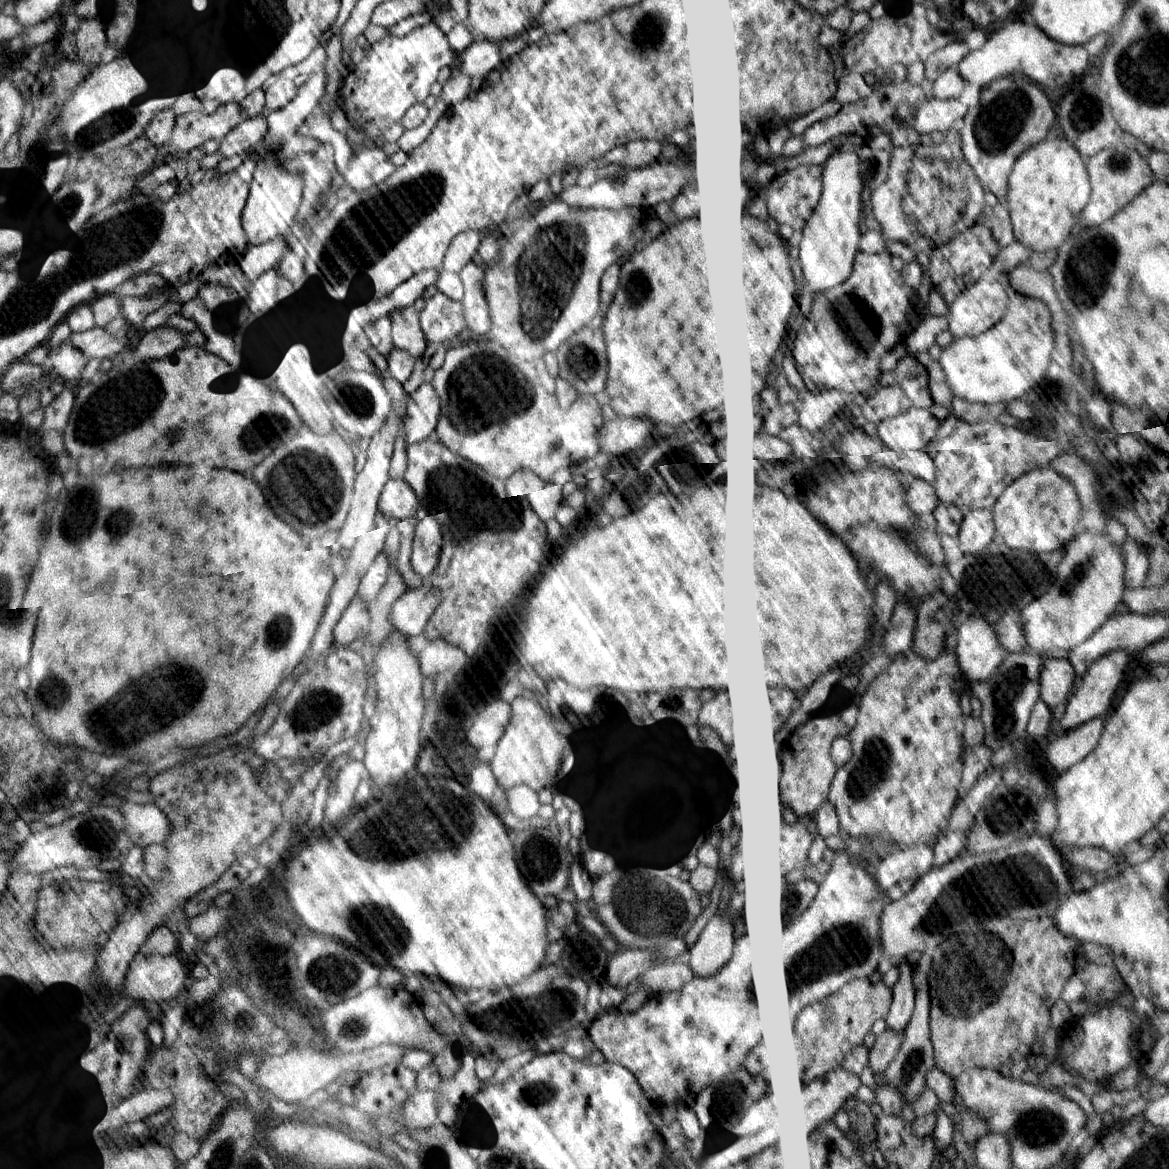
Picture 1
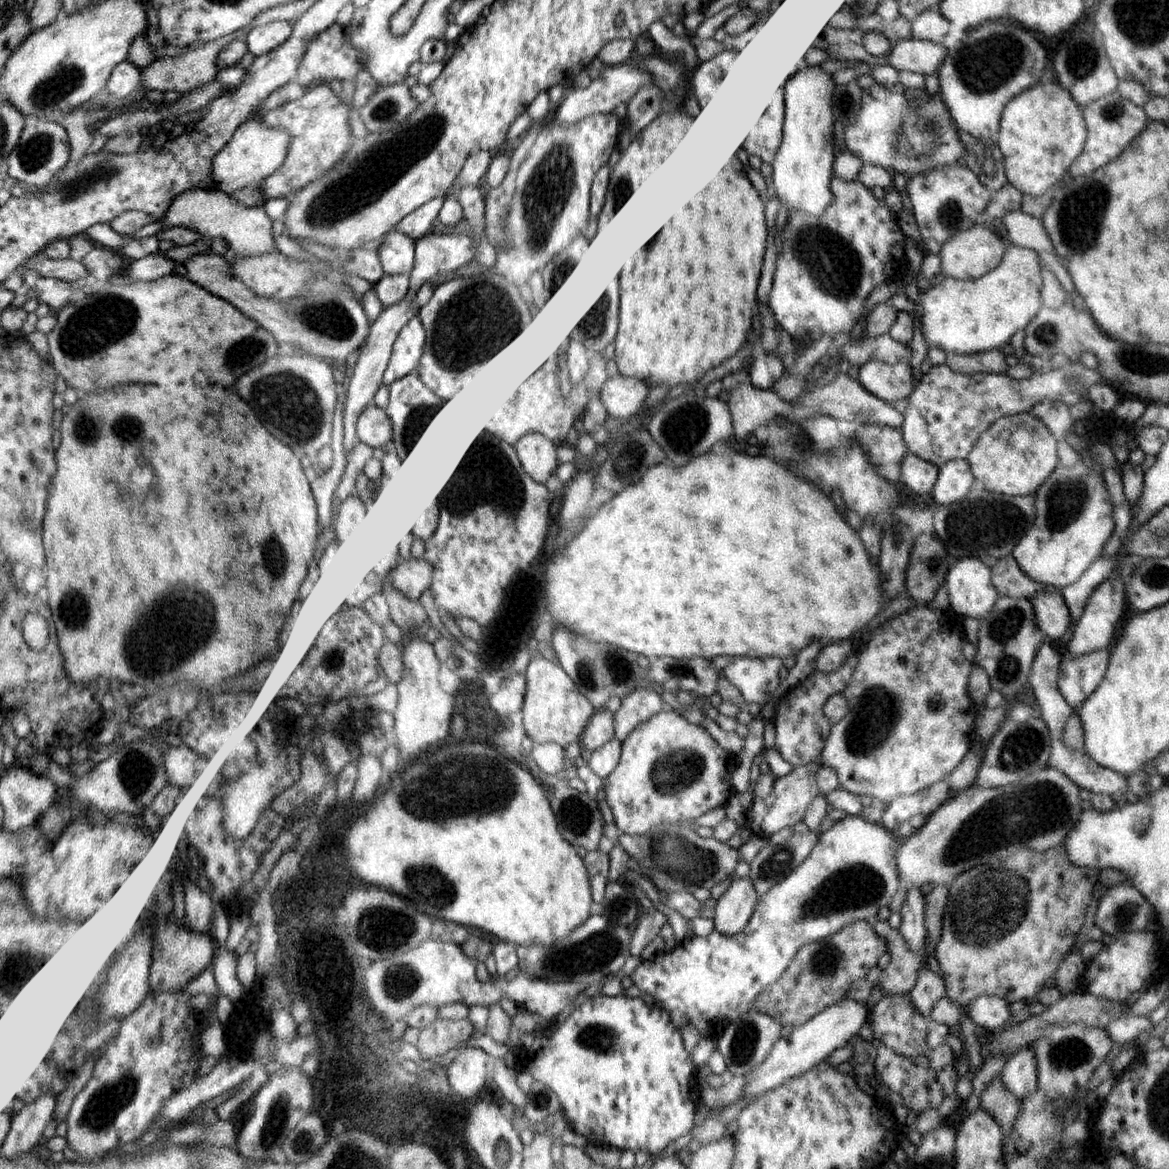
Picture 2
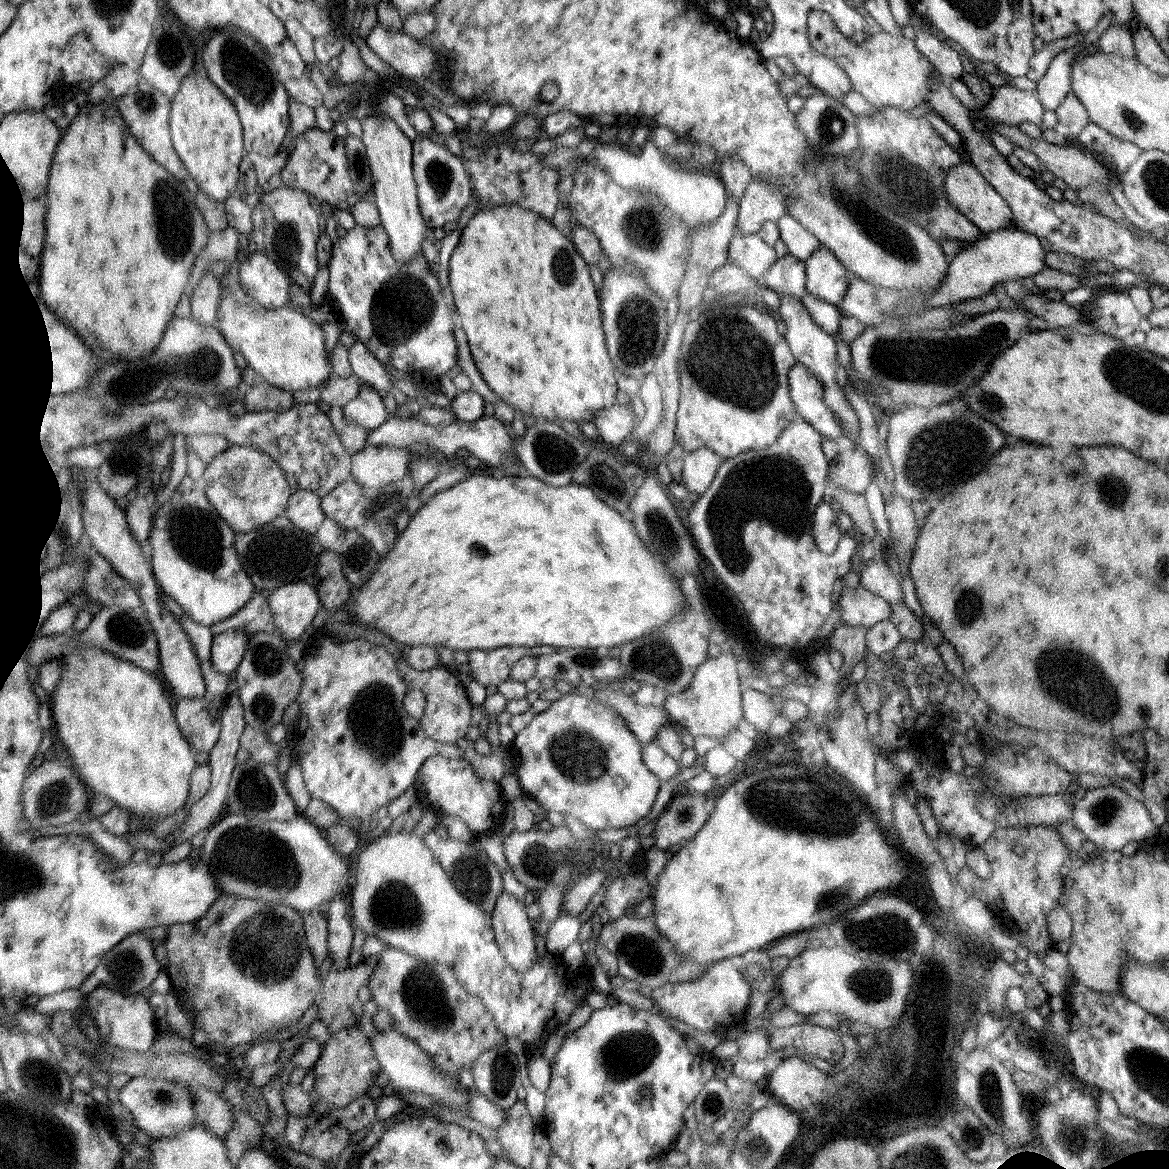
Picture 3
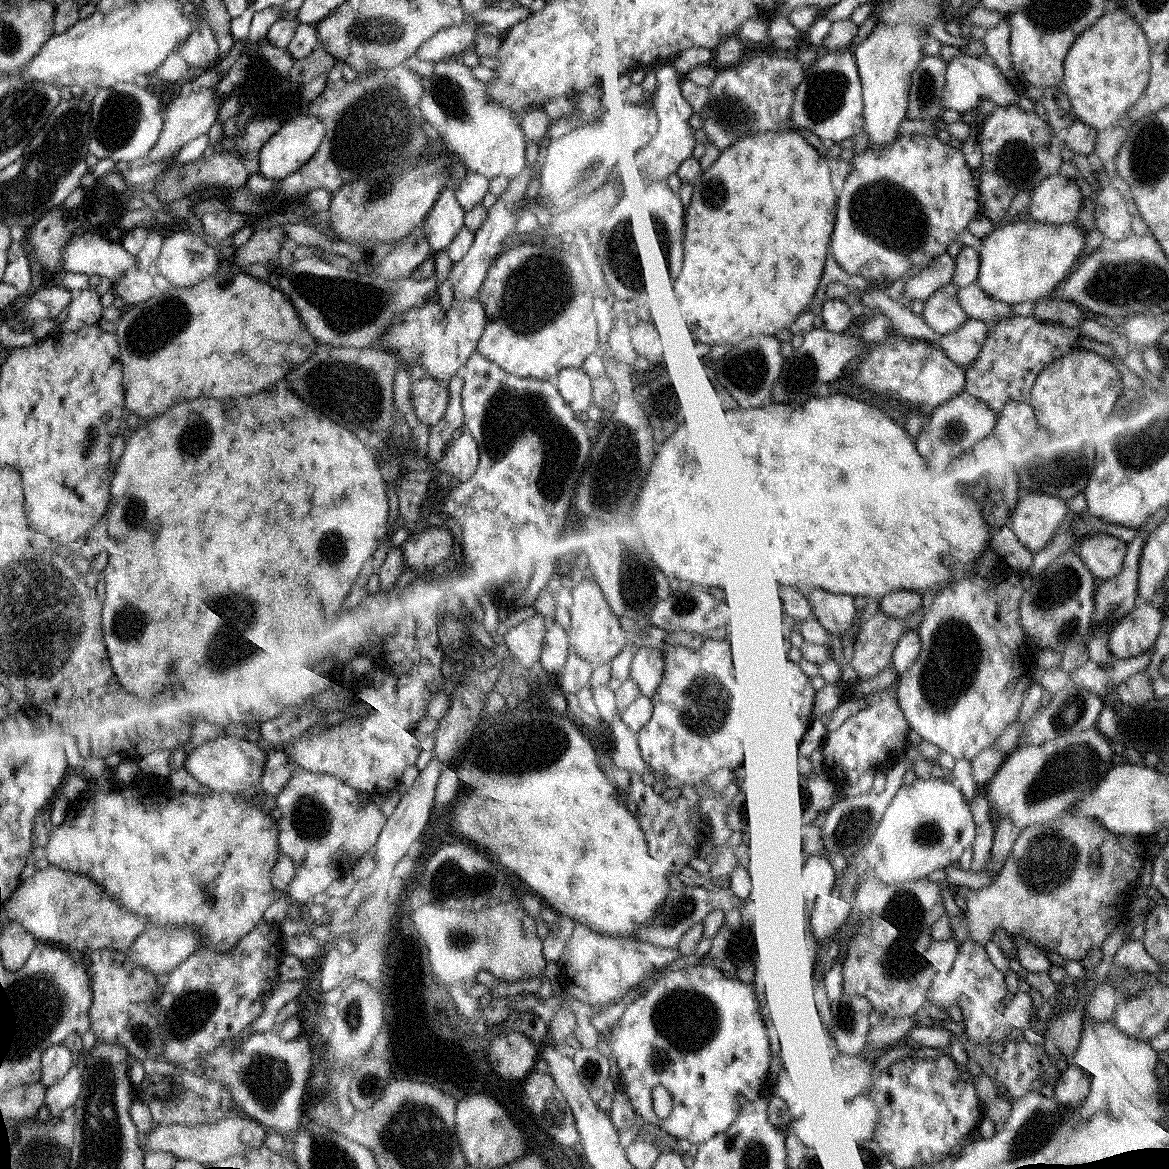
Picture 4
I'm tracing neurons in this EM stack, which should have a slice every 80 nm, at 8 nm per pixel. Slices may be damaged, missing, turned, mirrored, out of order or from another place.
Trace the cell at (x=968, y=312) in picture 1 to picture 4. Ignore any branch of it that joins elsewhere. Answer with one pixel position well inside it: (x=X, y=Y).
(x=1056, y=200)

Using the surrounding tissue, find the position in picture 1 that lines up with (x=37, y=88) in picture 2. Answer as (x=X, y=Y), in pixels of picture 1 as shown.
(x=77, y=136)

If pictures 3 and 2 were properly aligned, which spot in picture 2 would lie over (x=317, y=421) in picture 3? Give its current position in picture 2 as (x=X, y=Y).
(x=932, y=388)

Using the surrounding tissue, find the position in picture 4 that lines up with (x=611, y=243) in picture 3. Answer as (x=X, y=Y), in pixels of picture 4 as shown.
(x=665, y=176)

